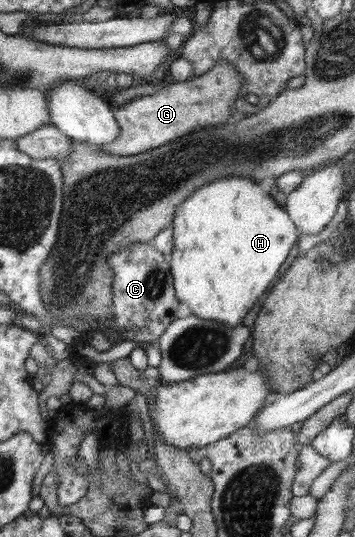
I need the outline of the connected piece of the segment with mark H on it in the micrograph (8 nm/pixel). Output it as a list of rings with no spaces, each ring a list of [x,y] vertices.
[[[246,178],[222,179],[198,188],[176,207],[170,225],[174,246],[167,260],[178,302],[186,304],[191,314],[200,319],[218,321],[230,327],[242,322],[244,314],[276,278],[296,242],[298,230],[286,214],[269,194],[262,192],[259,184]]]

